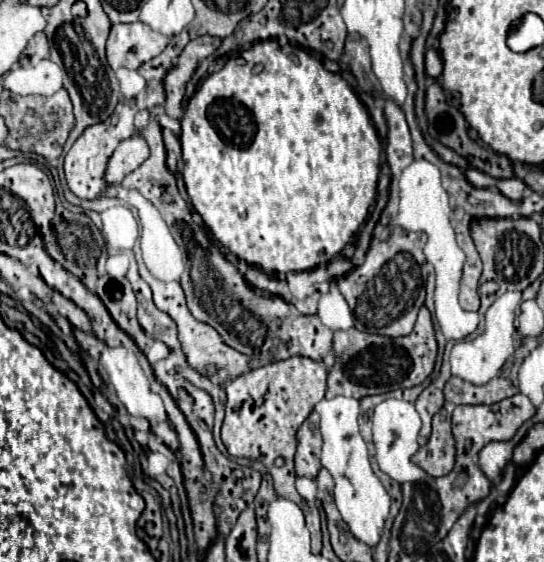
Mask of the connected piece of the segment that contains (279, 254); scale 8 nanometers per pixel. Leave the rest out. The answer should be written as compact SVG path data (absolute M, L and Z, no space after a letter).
M275 39L255 43L249 51L243 51L239 57L231 57L223 69L203 79L195 95L189 99L181 119L181 147L183 147L181 175L187 185L187 195L195 211L201 215L213 237L225 249L229 249L237 259L243 259L265 273L287 275L291 271L311 271L321 263L329 263L335 255L343 251L343 247L353 243L377 197L381 143L365 105L359 101L353 89L339 77L339 73L327 71L311 53L303 51L301 47L279 43Z

